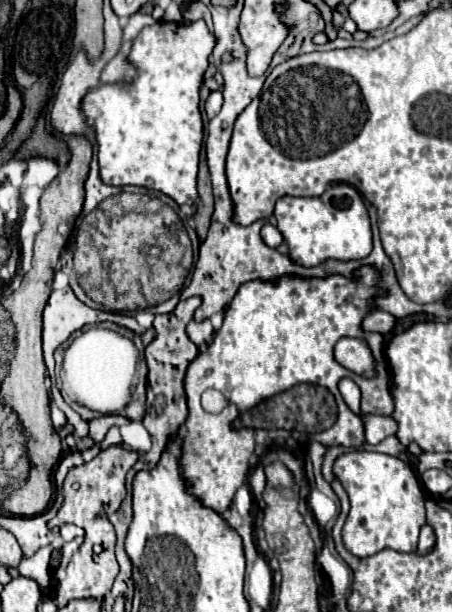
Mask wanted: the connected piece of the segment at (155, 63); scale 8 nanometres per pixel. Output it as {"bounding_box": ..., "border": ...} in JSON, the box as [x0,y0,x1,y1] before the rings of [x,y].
{"bounding_box":[82,19,214,205],"border":[[[198,19],[194,23],[170,23],[170,21],[158,21],[152,27],[146,27],[140,31],[140,35],[134,39],[132,51],[130,51],[130,61],[138,67],[138,75],[134,79],[132,85],[132,93],[126,93],[122,89],[118,89],[116,85],[100,85],[98,89],[90,91],[84,97],[82,109],[86,115],[86,121],[96,129],[96,141],[98,141],[98,163],[100,163],[100,177],[106,185],[138,185],[138,187],[146,187],[146,189],[154,189],[154,191],[162,191],[164,195],[172,197],[178,205],[192,205],[198,199],[196,193],[196,175],[198,175],[198,157],[200,157],[200,145],[202,145],[202,115],[200,115],[200,95],[198,89],[202,85],[202,77],[204,71],[208,67],[208,55],[214,49],[214,35],[210,35],[204,19]]]}

